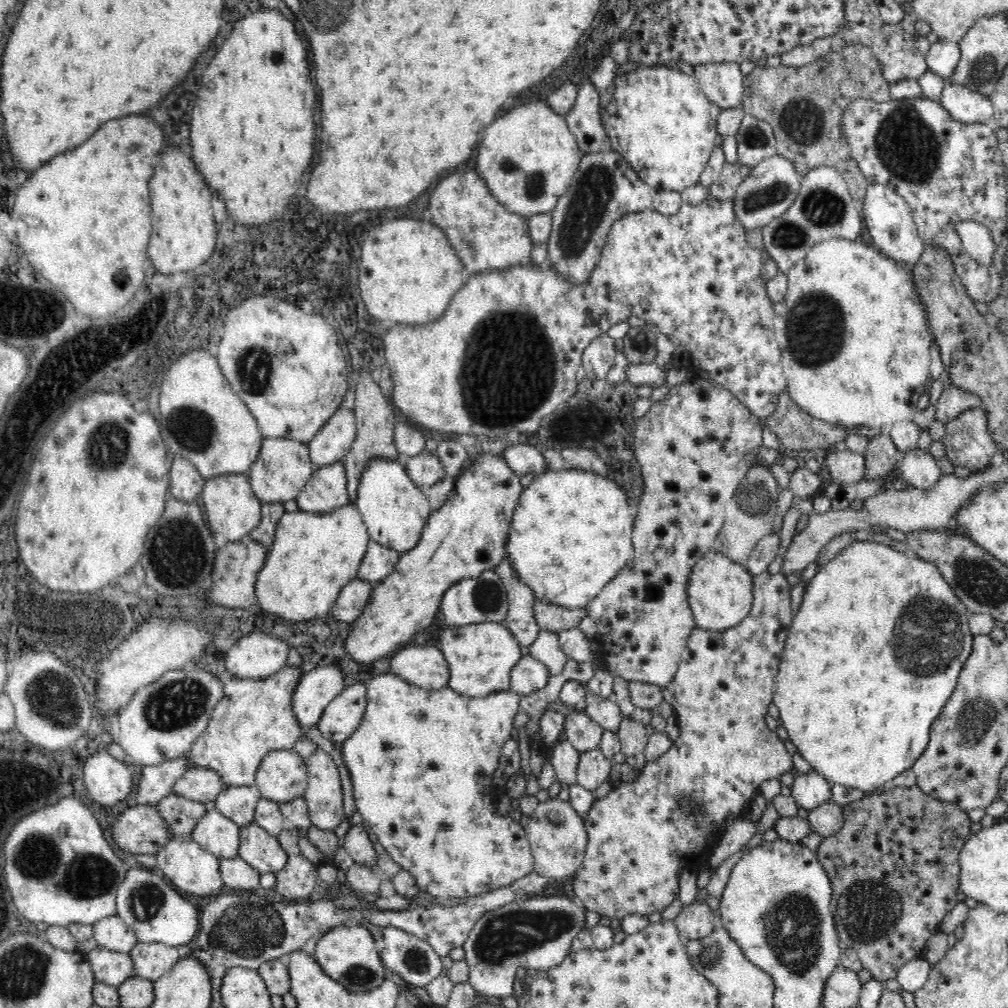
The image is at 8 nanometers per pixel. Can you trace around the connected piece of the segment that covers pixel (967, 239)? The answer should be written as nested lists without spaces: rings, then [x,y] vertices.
[[[965,221],[958,227],[963,249],[978,263],[991,264],[995,244],[991,233],[980,223]]]

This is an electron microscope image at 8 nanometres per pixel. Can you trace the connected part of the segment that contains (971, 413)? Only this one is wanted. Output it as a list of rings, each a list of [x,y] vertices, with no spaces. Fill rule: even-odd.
[[[982,408],[966,410],[945,423],[945,435],[940,441],[945,446],[945,456],[954,466],[966,467],[976,472],[990,467],[992,455],[1000,452],[999,446],[989,437],[987,415]]]

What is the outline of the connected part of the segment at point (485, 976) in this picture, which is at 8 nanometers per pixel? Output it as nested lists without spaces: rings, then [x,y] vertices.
[[[556,895],[551,897],[532,896],[526,900],[520,898],[501,907],[490,909],[475,922],[469,930],[468,940],[462,946],[466,953],[464,962],[469,968],[467,982],[476,992],[488,997],[506,998],[506,996],[510,996],[518,989],[515,974],[520,966],[532,973],[539,973],[564,962],[564,958],[571,953],[572,940],[583,929],[584,912],[584,908],[578,907],[568,897]]]

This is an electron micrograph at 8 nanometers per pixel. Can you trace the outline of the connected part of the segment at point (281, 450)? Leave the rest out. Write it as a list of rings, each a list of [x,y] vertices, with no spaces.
[[[264,439],[261,447],[246,473],[253,494],[261,503],[284,503],[295,499],[304,486],[309,482],[316,467],[309,459],[307,443],[300,443],[292,439]]]

